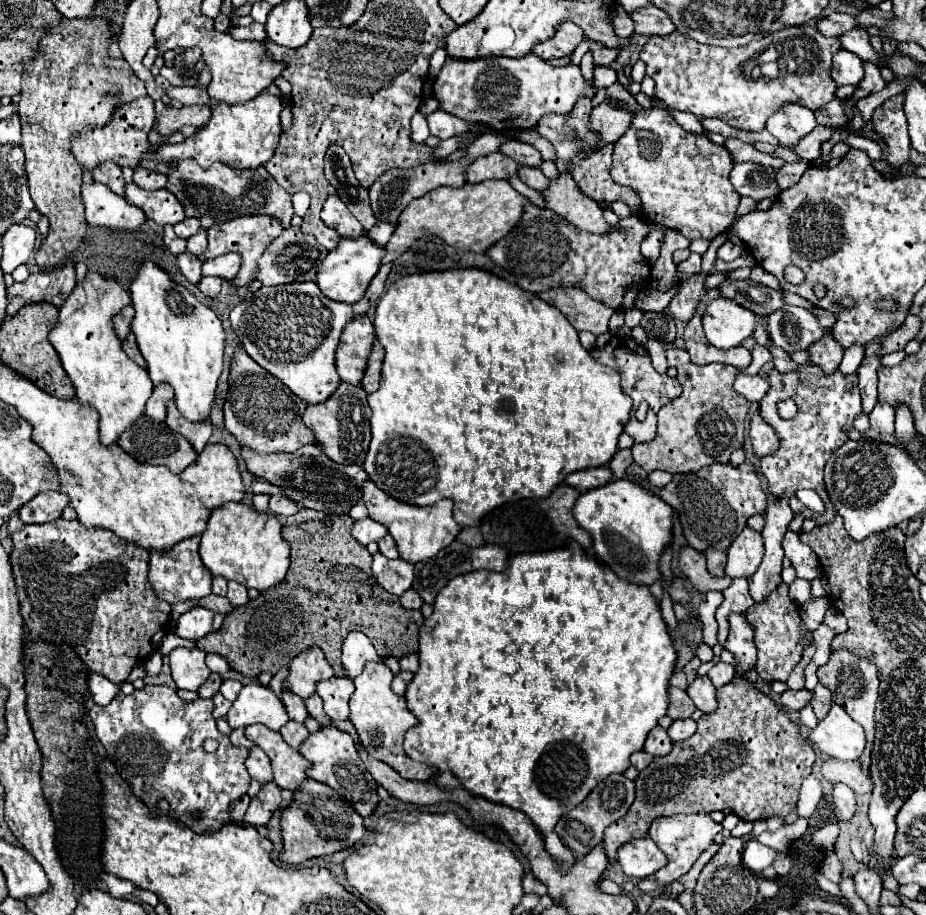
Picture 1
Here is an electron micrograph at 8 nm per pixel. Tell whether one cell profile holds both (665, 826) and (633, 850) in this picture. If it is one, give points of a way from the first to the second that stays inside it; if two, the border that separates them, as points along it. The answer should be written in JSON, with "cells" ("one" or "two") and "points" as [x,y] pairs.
{"cells":"two","points":[[647,836],[651,837],[651,840],[658,845],[662,853],[667,857],[666,866],[662,867],[652,878]]}

